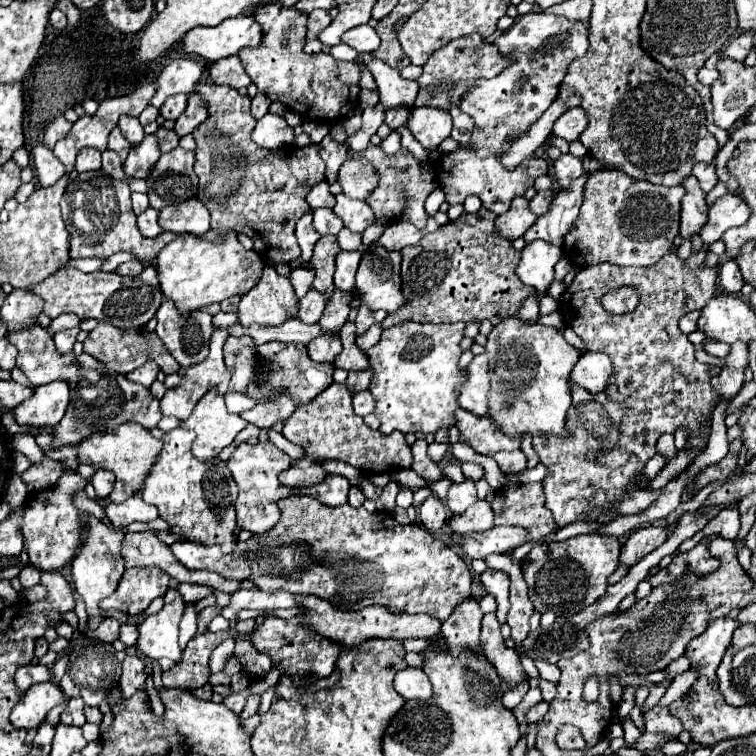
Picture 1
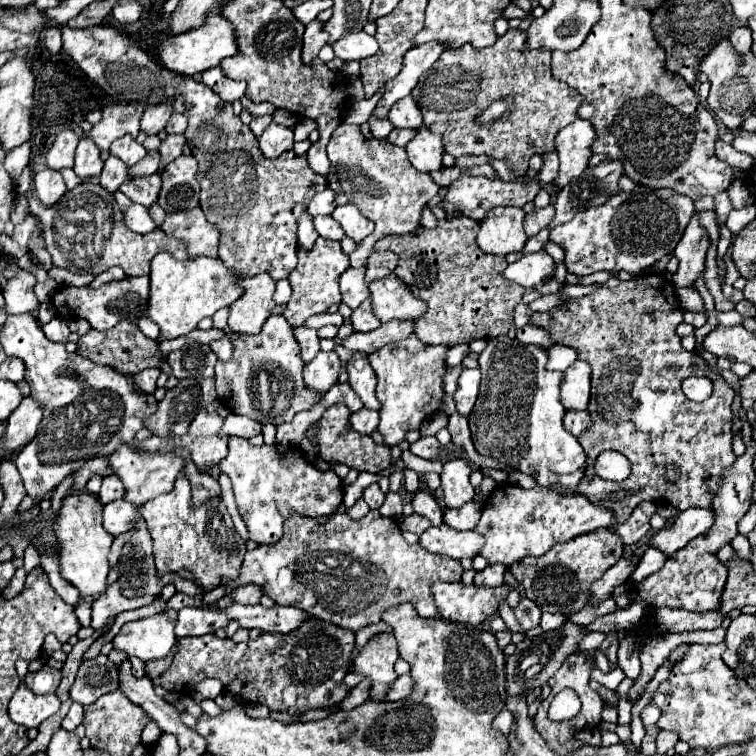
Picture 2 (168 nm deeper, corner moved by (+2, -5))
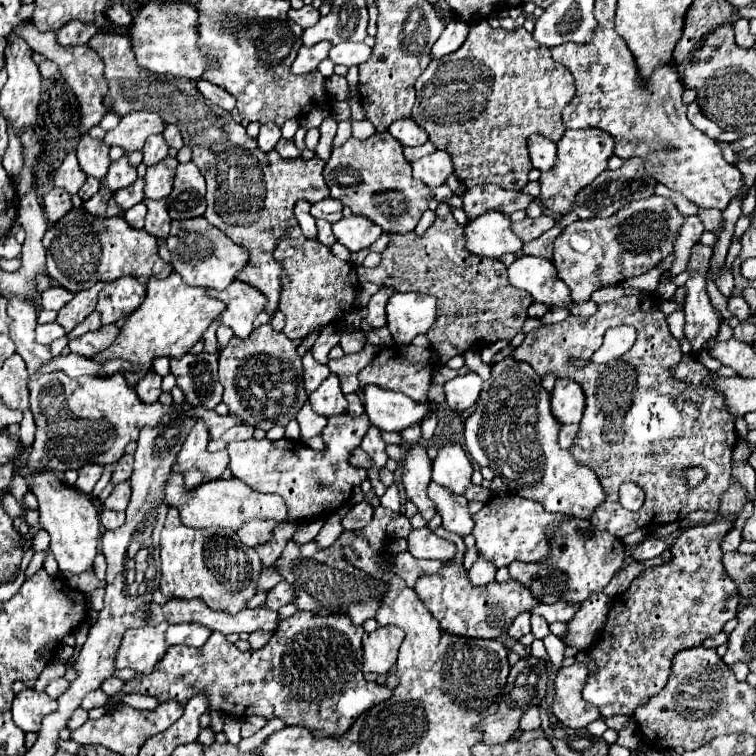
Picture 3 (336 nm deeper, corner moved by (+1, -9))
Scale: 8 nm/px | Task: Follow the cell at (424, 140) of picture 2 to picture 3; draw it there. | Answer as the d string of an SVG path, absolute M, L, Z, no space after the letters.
M437 150L417 162L413 166L413 178L421 180L429 188L437 188L447 182L447 178L453 174L453 162L451 156L443 150Z

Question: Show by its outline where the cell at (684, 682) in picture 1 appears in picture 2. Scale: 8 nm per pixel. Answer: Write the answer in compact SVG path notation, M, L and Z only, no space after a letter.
M648 704L642 710L642 722L644 722L644 726L654 726L658 722L658 716L660 716L660 710L654 704Z

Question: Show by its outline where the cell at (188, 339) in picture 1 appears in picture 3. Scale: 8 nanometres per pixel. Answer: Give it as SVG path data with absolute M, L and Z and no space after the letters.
M185 354L179 360L171 360L171 374L177 378L177 386L183 390L185 400L191 406L215 408L221 404L223 386L217 376L215 354Z

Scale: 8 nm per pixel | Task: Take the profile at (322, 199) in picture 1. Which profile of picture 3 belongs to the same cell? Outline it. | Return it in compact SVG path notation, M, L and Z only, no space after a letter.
M329 196L329 198L311 206L311 216L313 218L323 218L327 222L337 222L341 218L341 210L343 210L343 204Z

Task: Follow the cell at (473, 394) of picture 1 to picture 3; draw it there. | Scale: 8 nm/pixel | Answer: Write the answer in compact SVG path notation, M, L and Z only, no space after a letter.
M473 372L459 374L459 376L455 376L453 380L449 380L449 382L443 386L449 408L463 412L463 410L467 410L469 406L473 406L475 400L479 398L481 384L483 384L483 380L481 380L477 374L473 374Z

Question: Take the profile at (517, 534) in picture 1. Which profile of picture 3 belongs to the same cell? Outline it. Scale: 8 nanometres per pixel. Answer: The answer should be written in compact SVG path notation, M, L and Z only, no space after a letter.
M421 528L421 530L413 530L407 536L407 550L415 556L415 558L425 558L425 560L439 560L439 562L447 562L455 556L457 548L455 544L435 536L429 528Z

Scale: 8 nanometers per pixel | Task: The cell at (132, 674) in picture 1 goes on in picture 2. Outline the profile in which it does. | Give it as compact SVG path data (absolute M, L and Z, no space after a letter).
M150 721L141 734L141 741L145 745L156 743L162 735L162 730L154 721Z

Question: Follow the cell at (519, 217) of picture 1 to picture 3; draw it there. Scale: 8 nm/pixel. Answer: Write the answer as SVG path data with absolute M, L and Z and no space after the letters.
M489 210L487 214L469 220L465 226L467 252L481 258L501 258L507 252L519 252L523 242L511 232L509 216Z

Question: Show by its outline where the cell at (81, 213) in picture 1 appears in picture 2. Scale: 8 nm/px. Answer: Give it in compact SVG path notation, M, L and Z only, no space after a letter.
M82 182L68 190L56 204L56 216L52 226L44 228L46 250L52 256L52 264L66 268L74 274L100 274L110 266L122 266L128 276L142 276L150 270L150 260L160 252L170 252L176 258L188 258L188 248L182 240L174 240L160 228L150 234L136 234L124 224L124 214L102 184Z

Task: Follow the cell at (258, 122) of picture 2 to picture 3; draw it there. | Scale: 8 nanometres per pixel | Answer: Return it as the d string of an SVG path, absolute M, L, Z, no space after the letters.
M267 122L267 126L261 126L261 132L259 132L257 142L259 142L259 148L263 152L271 152L275 148L275 144L279 142L279 138L281 138L279 126L275 126L273 122Z

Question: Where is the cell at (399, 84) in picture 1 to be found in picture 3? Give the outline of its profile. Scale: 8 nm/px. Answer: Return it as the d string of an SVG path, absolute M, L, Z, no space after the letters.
M411 118L393 122L389 134L401 142L401 146L421 146L427 142L427 132L423 132Z

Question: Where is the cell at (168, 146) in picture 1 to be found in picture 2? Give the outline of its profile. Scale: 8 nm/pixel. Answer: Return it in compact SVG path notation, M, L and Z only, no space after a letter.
M150 150L138 164L134 164L134 166L128 170L128 176L130 176L130 178L148 176L148 174L158 172L158 168L160 168L160 152L158 152L158 150Z

